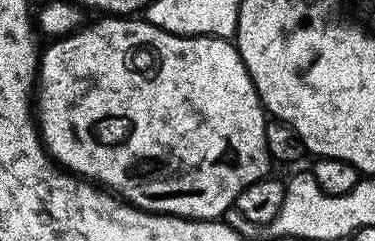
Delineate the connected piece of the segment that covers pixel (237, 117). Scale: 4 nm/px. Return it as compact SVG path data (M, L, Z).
M102 16L99 22L83 25L82 29L75 30L72 34L67 34L64 38L51 41L50 47L43 49L40 54L40 61L36 71L36 121L38 132L42 136L42 145L46 147L47 154L54 159L61 169L68 170L72 174L77 174L111 192L122 201L137 206L140 210L149 210L151 214L171 214L177 218L196 218L199 220L218 220L223 217L234 205L234 195L237 191L248 188L248 184L256 184L256 180L267 177L271 173L272 159L266 147L266 124L268 115L258 99L256 88L250 79L248 68L244 60L238 55L237 45L233 41L224 38L186 38L182 34L169 34L164 32L164 28L156 28L151 22L146 21L142 16Z

